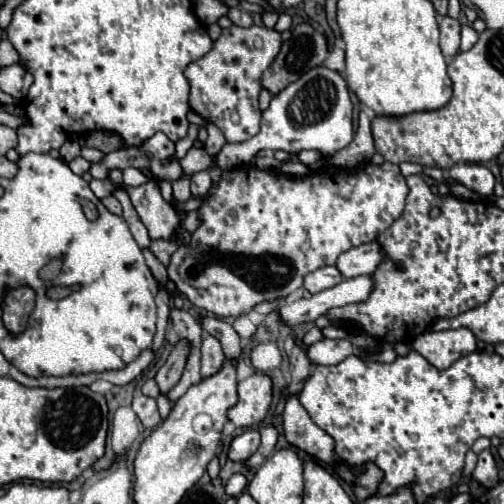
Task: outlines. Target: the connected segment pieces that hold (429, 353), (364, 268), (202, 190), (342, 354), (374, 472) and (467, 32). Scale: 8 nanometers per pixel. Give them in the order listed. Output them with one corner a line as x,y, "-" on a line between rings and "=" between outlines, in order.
460,327
452,331
428,331
412,341
412,349
420,353
436,369
448,369
460,357
478,349
476,337
470,329
=
364,243
358,247
352,247
348,253
342,253
336,261
336,267
346,279
358,277
358,275
370,275
382,261
382,249
378,243
=
200,171
192,175
192,195
194,197
204,197
210,187
212,187
212,177
208,171
=
322,339
308,347
308,359
314,365
336,365
354,353
350,339
=
368,463
368,465
366,465
366,473
358,475
358,481
356,481
356,485
354,485
354,493
356,493
358,501
364,501
366,497
374,495
374,491
376,491
380,479
382,479
382,471
380,471
376,465
=
472,25
462,27
462,51
468,51
478,41
478,33
472,29

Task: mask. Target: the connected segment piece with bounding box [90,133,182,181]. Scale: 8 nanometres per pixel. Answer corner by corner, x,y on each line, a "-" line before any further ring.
156,133
152,139
144,141
140,147
124,147
104,155
102,161
92,163
90,175
94,179
106,179
112,169
122,171
126,167
136,167
136,169
148,167
156,179
174,181
178,179
182,169
176,161
166,159
172,155
174,155
174,143
164,133

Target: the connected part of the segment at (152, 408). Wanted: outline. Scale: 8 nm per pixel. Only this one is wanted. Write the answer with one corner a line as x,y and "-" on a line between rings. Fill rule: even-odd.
136,395
134,397
134,403
132,403
132,409
134,413
138,415
138,419
142,421
142,425
146,429
154,429
156,425
162,423
162,417
158,413
158,407
156,407
156,401
152,397
146,397
146,395

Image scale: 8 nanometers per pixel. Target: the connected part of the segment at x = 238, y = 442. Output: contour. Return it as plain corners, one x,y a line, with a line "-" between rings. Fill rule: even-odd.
248,429
230,443
228,457
232,461
246,461
256,453
258,447
260,447
260,433
256,429

